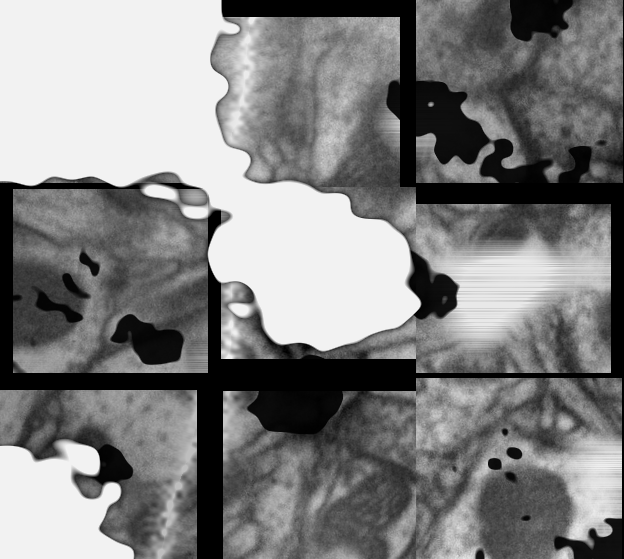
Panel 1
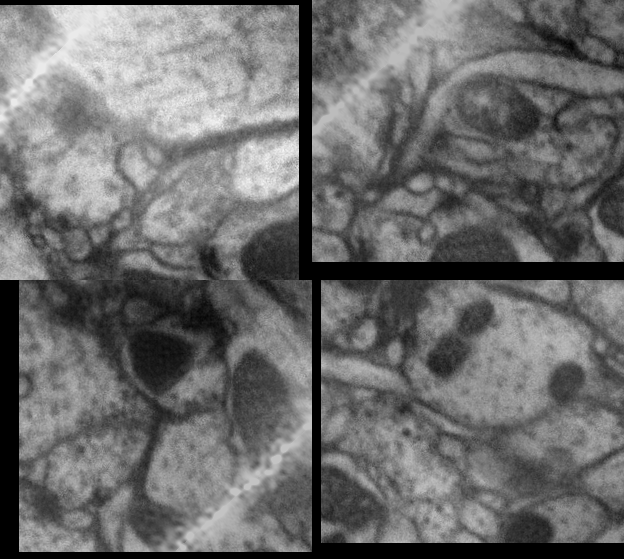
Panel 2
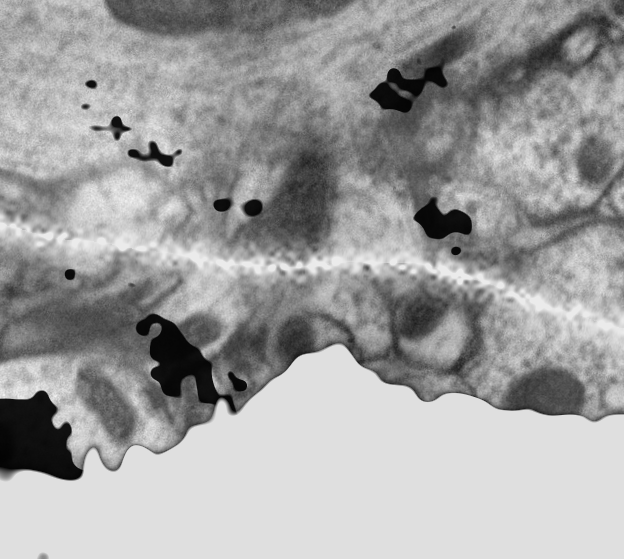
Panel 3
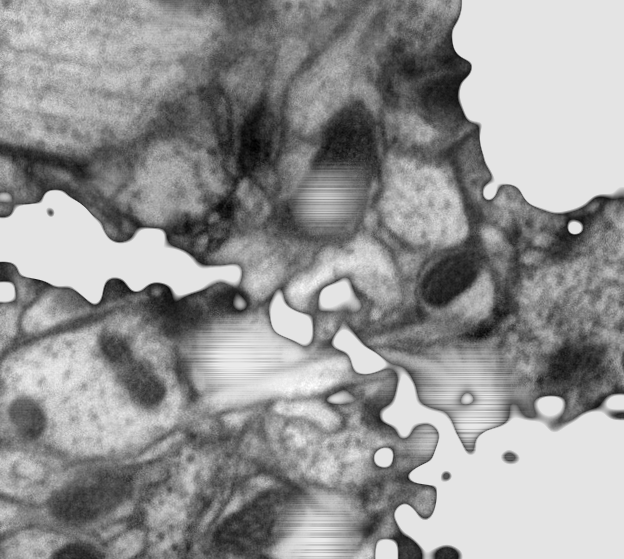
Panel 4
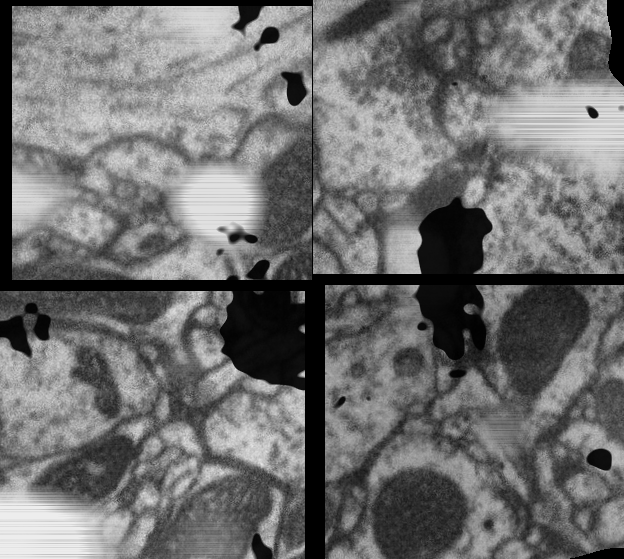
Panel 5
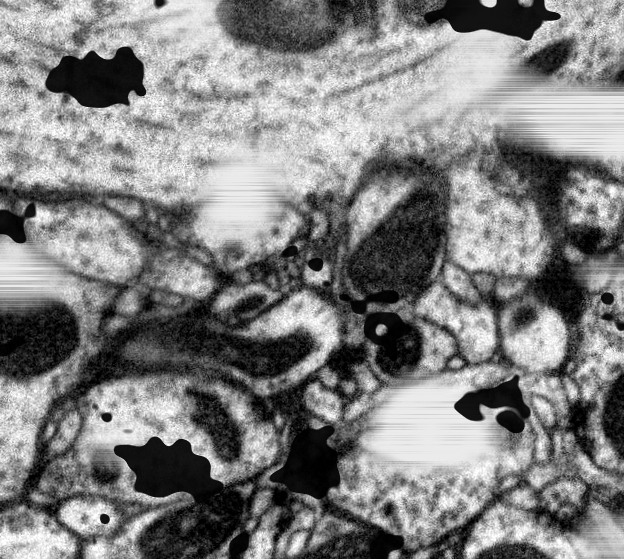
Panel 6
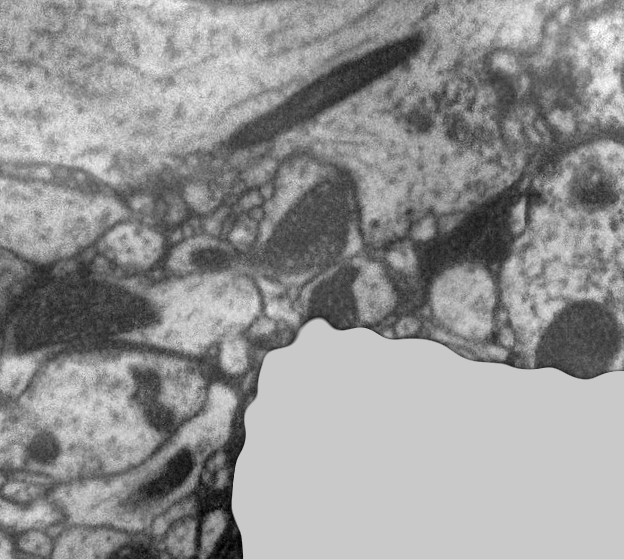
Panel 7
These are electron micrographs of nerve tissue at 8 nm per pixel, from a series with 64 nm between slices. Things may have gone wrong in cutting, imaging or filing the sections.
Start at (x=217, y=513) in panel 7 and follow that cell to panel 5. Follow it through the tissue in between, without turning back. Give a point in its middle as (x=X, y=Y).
(x=144, y=526)

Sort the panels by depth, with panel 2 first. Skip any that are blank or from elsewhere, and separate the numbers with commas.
2, 4, 1, 3, 6, 5, 7

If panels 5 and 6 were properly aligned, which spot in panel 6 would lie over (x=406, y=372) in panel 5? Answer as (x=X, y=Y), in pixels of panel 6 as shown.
(x=504, y=443)

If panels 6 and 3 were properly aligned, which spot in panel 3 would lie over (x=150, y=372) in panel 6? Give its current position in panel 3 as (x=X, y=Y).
(x=44, y=354)

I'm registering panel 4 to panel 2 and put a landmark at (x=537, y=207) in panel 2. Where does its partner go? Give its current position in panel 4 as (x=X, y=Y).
(x=365, y=505)

